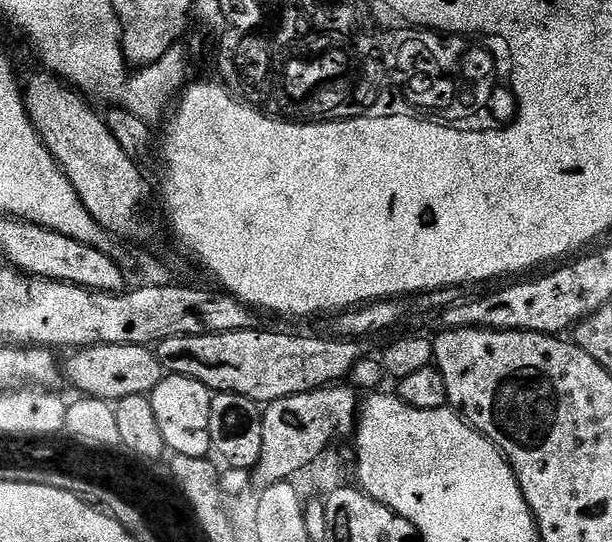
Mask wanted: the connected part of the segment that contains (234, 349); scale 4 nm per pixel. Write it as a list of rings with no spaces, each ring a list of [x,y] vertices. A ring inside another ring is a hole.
[[[261,329],[172,336],[157,343],[156,353],[166,374],[200,380],[220,394],[239,394],[259,404],[307,394],[323,386],[333,386],[349,379],[352,368],[371,353],[369,341],[356,338],[305,338],[302,334],[277,334]]]

